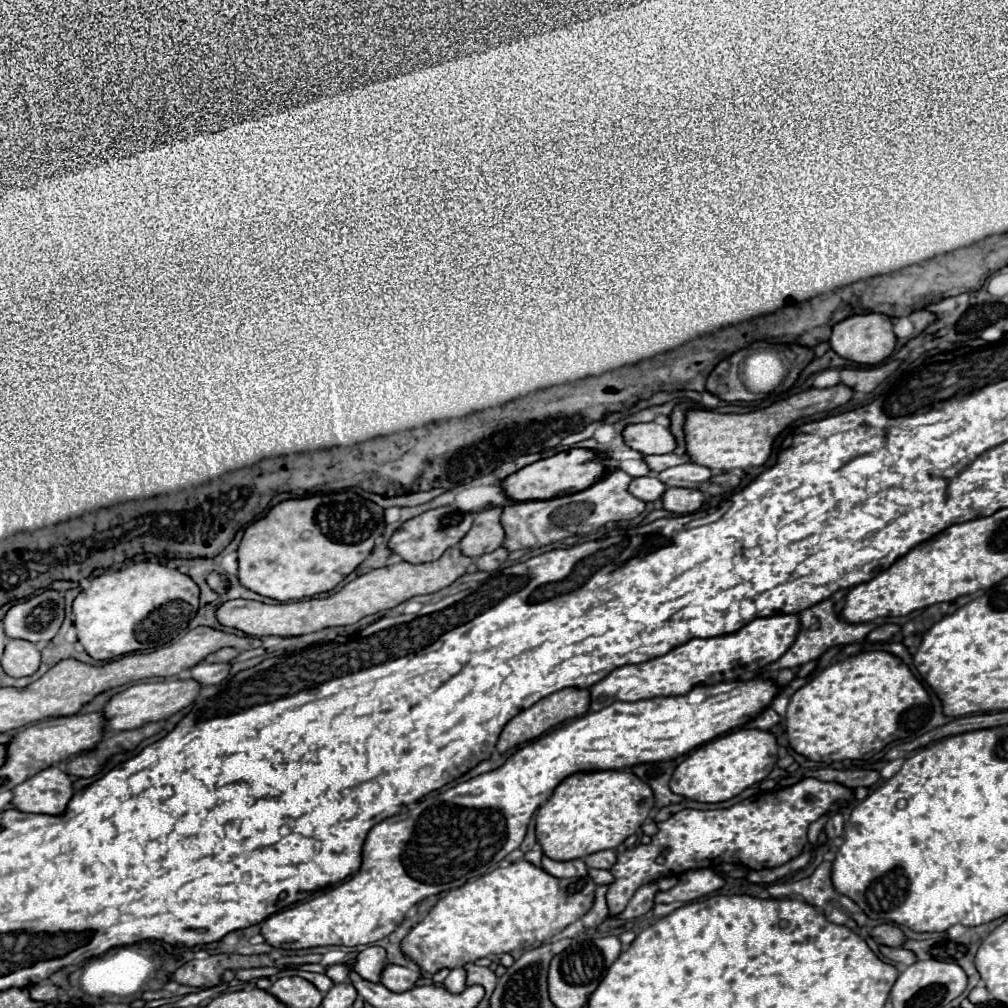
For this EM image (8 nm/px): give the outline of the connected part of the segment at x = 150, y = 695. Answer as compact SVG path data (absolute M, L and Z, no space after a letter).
M161 680L161 682L143 682L143 684L133 684L121 694L115 694L107 706L105 706L105 718L107 726L105 732L121 732L121 730L135 730L141 728L143 724L149 722L159 722L167 720L169 716L177 714L179 710L187 708L189 704L195 702L195 698L201 692L201 684L197 680Z

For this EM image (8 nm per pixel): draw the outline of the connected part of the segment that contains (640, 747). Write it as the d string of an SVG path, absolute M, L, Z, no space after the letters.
M755 678L755 680L733 680L719 682L713 686L697 684L691 692L681 696L665 696L637 702L613 702L599 712L587 712L585 716L543 734L535 742L525 744L509 760L487 774L461 782L453 788L435 790L423 800L415 802L407 812L391 816L375 824L363 846L361 870L349 880L325 890L321 896L295 904L279 914L269 916L261 924L261 934L273 948L305 950L315 946L365 946L389 936L405 918L407 910L417 902L455 890L469 880L475 880L491 872L511 850L519 848L525 838L527 826L535 810L553 794L553 790L577 772L601 772L601 770L625 770L647 762L667 762L683 754L689 754L697 746L711 742L735 728L745 726L749 720L759 716L773 698L781 692L775 680Z

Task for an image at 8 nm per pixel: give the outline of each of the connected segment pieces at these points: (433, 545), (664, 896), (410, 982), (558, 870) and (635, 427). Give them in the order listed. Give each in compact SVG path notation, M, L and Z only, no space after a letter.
M443 506L443 508L435 508L429 512L423 512L421 516L415 516L411 520L407 520L389 540L389 548L399 554L403 560L411 562L411 564L419 564L419 562L433 562L437 558L443 556L443 552L451 546L457 546L459 540L463 540L463 536L471 530L473 524L473 514L461 512L455 506Z
M701 868L701 870L689 870L685 872L679 882L667 890L667 892L659 892L655 896L655 902L693 902L693 900L699 900L715 890L719 890L721 886L725 884L723 876L715 874L713 870L709 868Z
M387 964L381 982L391 992L407 992L407 990L411 990L411 988L417 986L415 982L419 978L423 978L423 974L419 970L409 970L409 968L403 968L403 966Z
M543 856L543 870L555 878L573 878L573 876L587 876L587 866L583 860L569 860L569 862L555 862Z
M655 422L631 424L623 430L625 444L645 456L649 454L671 454L677 448L677 440L669 428Z

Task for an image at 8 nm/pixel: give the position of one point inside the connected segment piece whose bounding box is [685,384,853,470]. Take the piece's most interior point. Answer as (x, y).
(719, 441)

